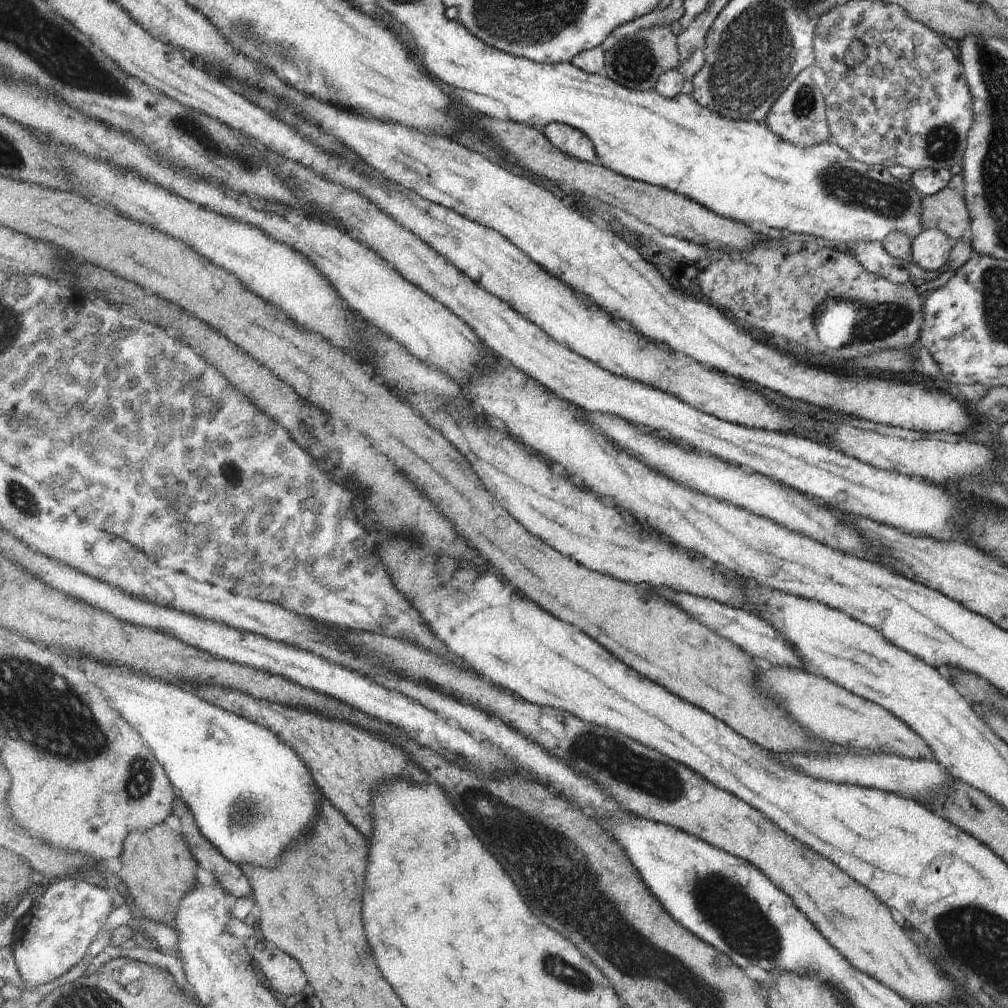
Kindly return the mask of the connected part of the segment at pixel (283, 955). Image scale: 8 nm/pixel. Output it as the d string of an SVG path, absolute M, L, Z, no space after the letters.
M266 948L258 957L261 972L273 988L286 995L302 994L308 986L308 976L302 964L280 948Z

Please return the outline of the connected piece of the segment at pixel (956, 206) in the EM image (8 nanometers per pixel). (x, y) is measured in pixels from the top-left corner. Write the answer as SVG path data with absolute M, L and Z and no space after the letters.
M945 187L937 194L923 197L923 229L934 229L960 241L972 236L970 214L960 190Z

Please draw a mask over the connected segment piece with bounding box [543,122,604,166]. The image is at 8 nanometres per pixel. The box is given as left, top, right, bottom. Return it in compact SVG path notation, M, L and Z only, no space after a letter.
M550 123L543 129L558 148L587 163L604 166L594 141L582 129L566 123Z

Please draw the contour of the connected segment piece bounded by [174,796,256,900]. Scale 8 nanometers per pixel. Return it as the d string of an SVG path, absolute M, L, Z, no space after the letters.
M180 796L174 815L181 818L181 834L188 841L199 864L212 872L216 876L216 880L238 900L256 898L254 888L250 884L250 878L242 872L242 868L238 864L226 858L224 853L215 844L212 844L209 838L206 838L199 827L195 814Z

